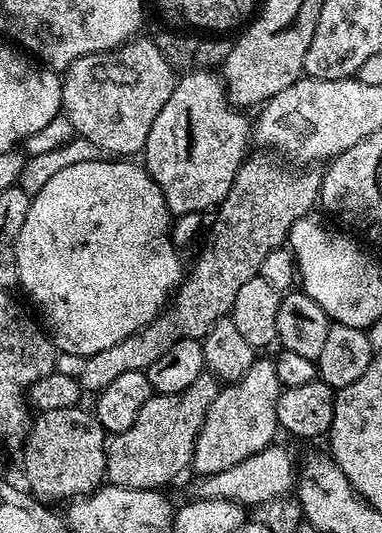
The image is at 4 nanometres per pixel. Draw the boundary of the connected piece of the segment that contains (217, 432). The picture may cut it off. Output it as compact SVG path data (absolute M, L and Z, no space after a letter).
M270 356L259 357L254 361L252 368L248 368L248 372L239 382L223 385L216 400L212 400L206 419L198 430L192 470L198 476L224 472L226 468L232 468L242 460L256 456L256 452L271 445L275 441L274 433L279 433L280 430L276 416L279 393L274 359Z

